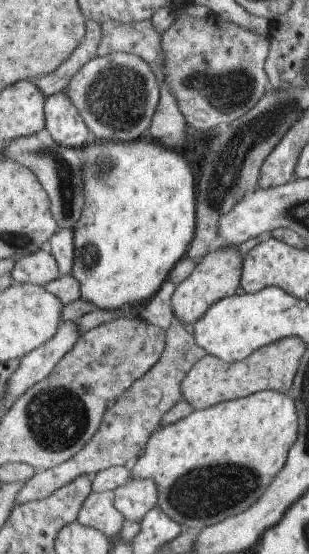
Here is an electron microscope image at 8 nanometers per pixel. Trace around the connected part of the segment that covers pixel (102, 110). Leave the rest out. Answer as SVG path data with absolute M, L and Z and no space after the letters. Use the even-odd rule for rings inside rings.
M115 54L105 58L95 58L71 80L65 94L79 108L85 124L91 128L93 140L113 142L113 144L135 144L147 130L151 130L155 114L161 104L161 82L147 64L137 54Z

